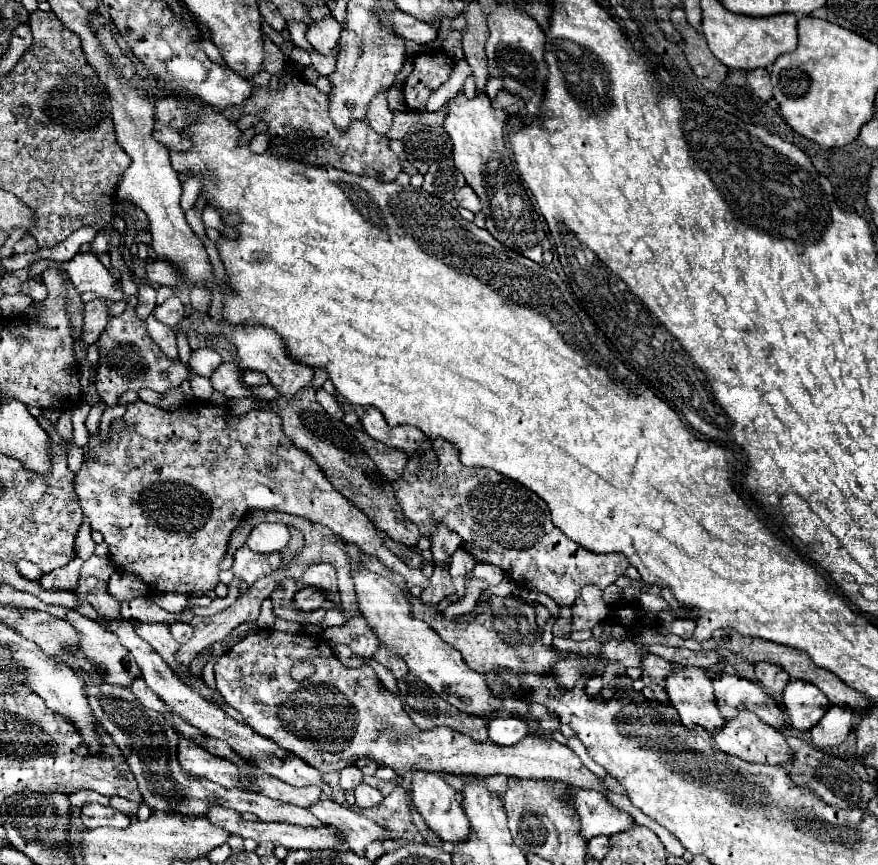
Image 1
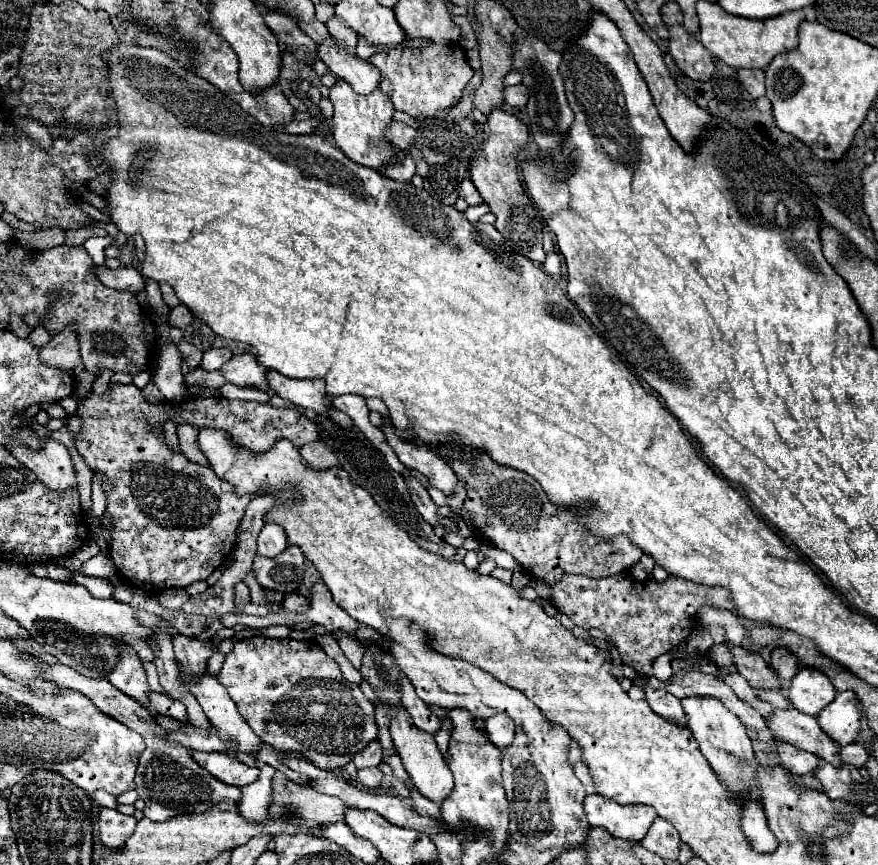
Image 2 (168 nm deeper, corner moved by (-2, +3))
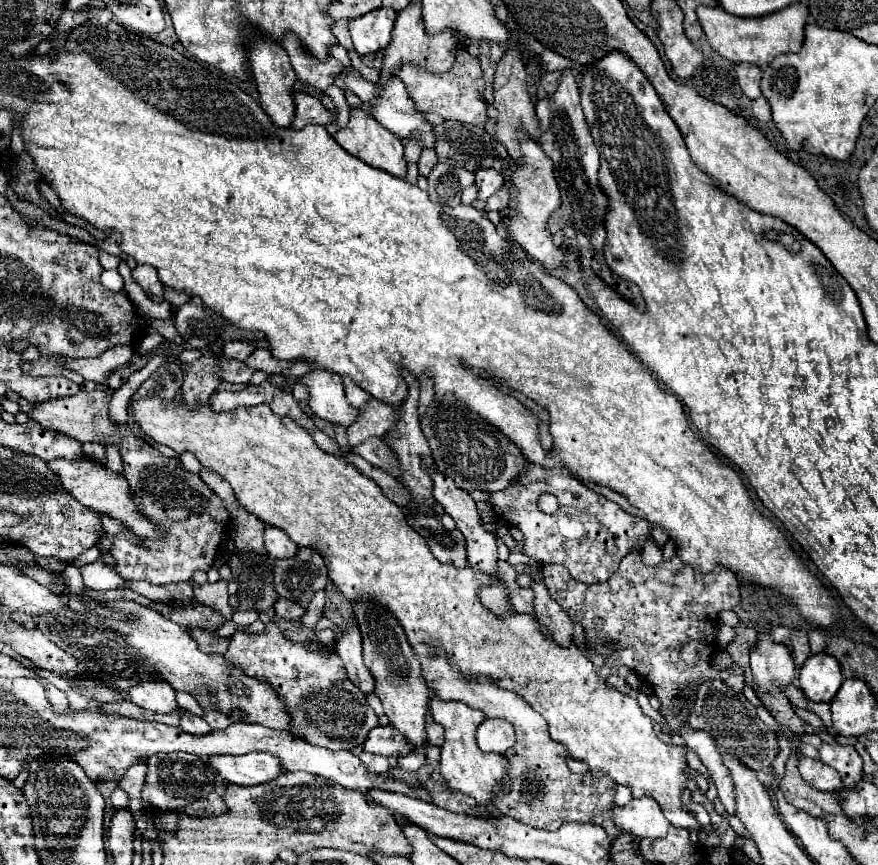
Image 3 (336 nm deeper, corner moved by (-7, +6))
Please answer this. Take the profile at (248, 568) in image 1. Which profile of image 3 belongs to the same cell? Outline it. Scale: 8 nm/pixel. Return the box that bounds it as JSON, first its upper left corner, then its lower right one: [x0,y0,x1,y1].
[273,548,329,608]

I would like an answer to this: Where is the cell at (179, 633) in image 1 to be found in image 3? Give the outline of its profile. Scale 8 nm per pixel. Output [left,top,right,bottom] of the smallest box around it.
[203,710,231,728]

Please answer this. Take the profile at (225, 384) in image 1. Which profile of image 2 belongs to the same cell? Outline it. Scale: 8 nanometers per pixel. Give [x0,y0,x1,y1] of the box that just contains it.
[220,353,268,391]

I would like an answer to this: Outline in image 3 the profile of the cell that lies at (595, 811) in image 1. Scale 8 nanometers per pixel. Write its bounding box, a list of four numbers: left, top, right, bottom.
[611,796,669,838]

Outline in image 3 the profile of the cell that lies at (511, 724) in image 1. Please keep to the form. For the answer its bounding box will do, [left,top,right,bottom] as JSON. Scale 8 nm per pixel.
[477,718,515,752]

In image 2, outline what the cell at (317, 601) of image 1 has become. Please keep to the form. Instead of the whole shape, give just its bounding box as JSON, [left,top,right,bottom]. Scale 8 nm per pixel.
[282,593,310,613]

